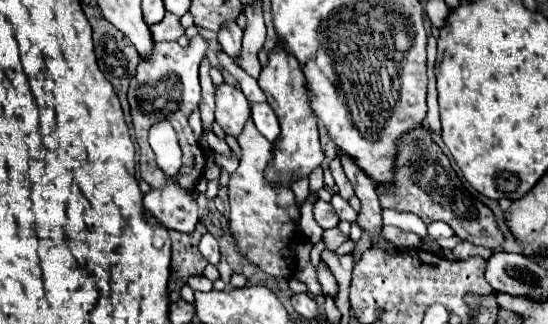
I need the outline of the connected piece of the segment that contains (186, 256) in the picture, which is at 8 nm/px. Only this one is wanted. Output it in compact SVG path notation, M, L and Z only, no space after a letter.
M170 232L172 238L172 268L168 280L168 296L172 302L180 300L180 288L186 284L188 276L202 274L206 268L204 256L200 256L196 244L200 234Z

